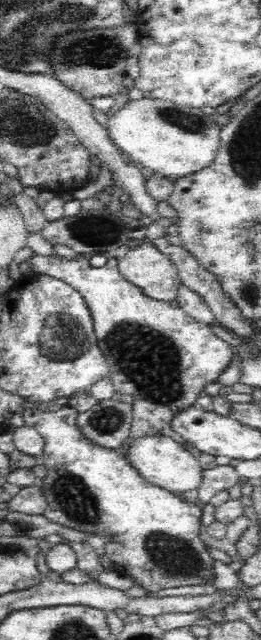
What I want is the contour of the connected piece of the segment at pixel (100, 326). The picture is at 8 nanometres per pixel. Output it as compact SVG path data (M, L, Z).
M104 252L107 264L101 267L93 267L90 264L92 255L81 255L77 259L68 260L65 257L43 257L33 254L30 264L37 275L45 274L58 280L64 281L73 289L77 290L85 300L94 321L95 335L100 350L106 356L110 364L109 378L113 381L117 395L131 394L134 402L132 410L134 415L133 426L130 437L122 444L127 446L127 442L135 436L143 434L163 434L181 442L188 451L191 451L202 469L210 469L217 466L215 457L206 452L201 452L194 444L185 440L173 430L175 418L181 412L187 412L196 405L196 400L207 388L207 384L213 384L230 367L233 360L232 347L219 339L210 326L203 322L196 322L189 317L179 306L176 300L170 302L155 302L142 294L130 282L122 278L118 270L118 260L113 253Z

